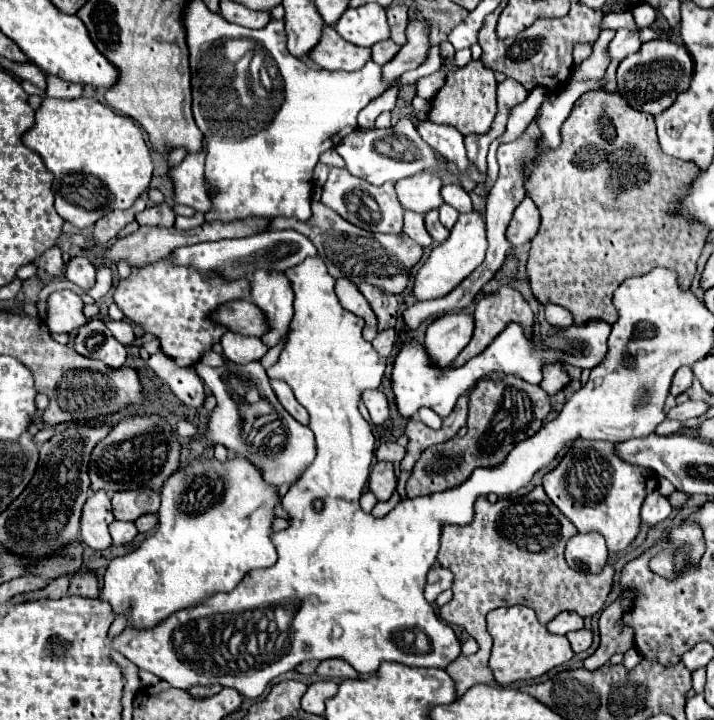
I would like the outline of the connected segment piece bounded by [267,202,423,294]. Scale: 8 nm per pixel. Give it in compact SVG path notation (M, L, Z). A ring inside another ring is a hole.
M323 202L313 204L313 218L309 222L301 222L301 226L293 226L293 218L273 218L267 230L297 230L305 234L317 248L323 258L329 274L333 278L349 278L355 284L367 282L377 286L389 294L399 294L407 286L407 274L413 264L419 262L423 248L413 242L407 234L375 234L363 228L353 226L345 218L341 218L335 210L329 210Z

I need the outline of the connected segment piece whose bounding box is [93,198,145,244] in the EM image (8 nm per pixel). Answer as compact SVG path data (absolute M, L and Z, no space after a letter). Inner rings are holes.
M137 198L137 202L129 210L117 210L117 212L111 212L111 214L99 218L95 222L95 230L93 230L97 244L107 244L109 240L115 240L117 232L121 228L125 228L129 222L133 222L135 214L141 210L145 210L145 200Z

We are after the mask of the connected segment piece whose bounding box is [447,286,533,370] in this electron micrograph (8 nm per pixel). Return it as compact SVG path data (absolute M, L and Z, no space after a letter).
M503 286L503 288L499 288L493 296L483 298L481 302L477 302L477 308L475 308L473 318L475 318L473 338L471 338L471 342L463 348L463 352L447 366L449 370L451 370L451 368L457 368L457 366L463 366L469 358L475 358L477 354L481 354L481 350L485 350L485 346L489 346L489 342L493 342L493 338L495 338L497 334L501 334L501 330L505 330L505 326L507 326L511 320L517 322L517 324L521 324L521 328L525 330L525 334L529 334L529 338L533 338L533 312L531 312L529 304L523 300L523 296L521 296L517 290L513 290L511 286Z

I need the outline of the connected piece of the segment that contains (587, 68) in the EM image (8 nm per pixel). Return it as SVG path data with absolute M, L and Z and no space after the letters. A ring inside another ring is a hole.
M603 30L601 36L597 38L595 46L593 46L593 54L581 62L575 72L571 74L571 80L599 80L603 78L608 65L610 64L610 58L606 54L607 44L613 40L615 36L615 30Z

